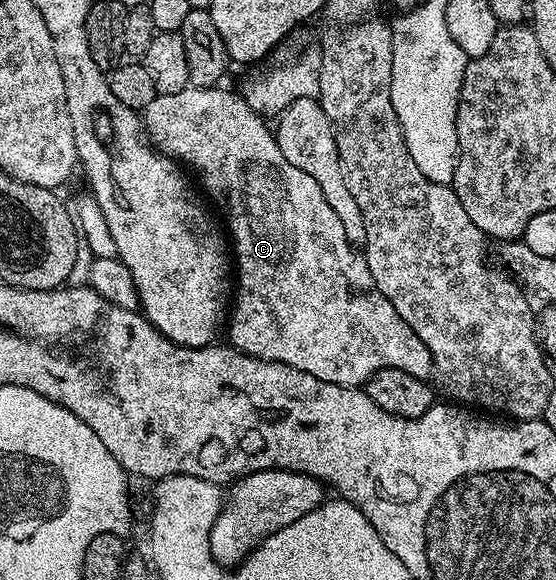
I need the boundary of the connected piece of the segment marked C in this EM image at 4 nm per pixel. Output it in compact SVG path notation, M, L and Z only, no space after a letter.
M189 87L185 91L177 91L177 95L156 95L153 103L149 103L147 109L142 110L141 120L145 126L145 132L154 148L160 153L167 154L168 157L182 163L192 174L199 173L198 184L203 184L202 192L212 197L217 204L223 208L223 213L227 216L226 228L229 230L230 240L233 242L233 257L237 262L237 292L233 297L233 314L229 319L229 329L231 325L231 338L230 344L236 349L240 349L242 353L247 353L250 357L256 357L262 361L277 361L285 363L289 367L297 367L297 371L305 371L305 375L313 375L316 379L325 379L325 383L337 383L338 385L349 385L352 387L362 386L370 379L378 369L385 367L397 367L404 369L409 375L417 375L418 377L427 379L432 376L433 370L431 367L431 356L429 355L429 347L425 347L425 343L421 343L421 339L417 339L417 335L413 331L413 327L409 327L405 323L405 319L401 319L401 315L397 315L397 311L393 307L393 303L389 303L389 299L385 299L385 295L381 295L381 291L377 291L377 283L373 283L373 275L369 275L369 267L367 266L367 259L363 256L362 252L356 246L351 244L351 240L345 235L345 227L341 227L341 219L337 219L337 211L333 211L333 207L329 207L329 203L325 199L325 195L321 195L321 187L317 187L317 179L313 179L313 175L309 175L305 171L301 171L301 167L293 167L293 163L289 163L289 159L285 159L285 155L281 155L281 147L277 143L272 126L266 125L264 118L253 107L249 107L249 103L238 92L230 93L229 90L223 89L224 87L216 87L214 89L197 89Z

